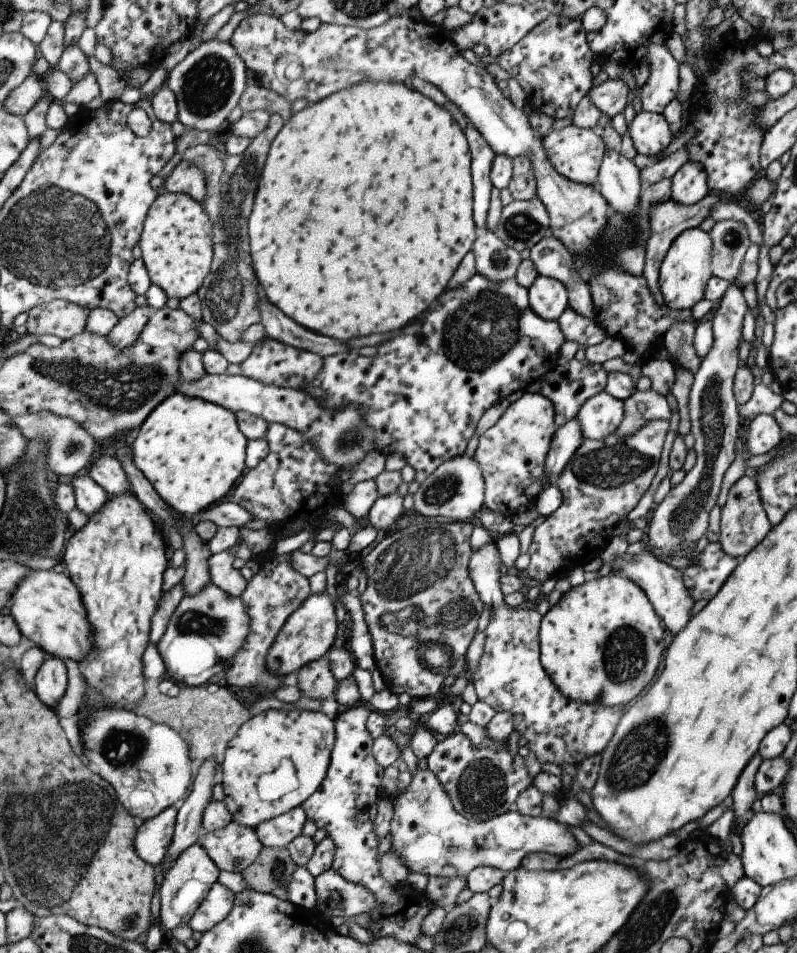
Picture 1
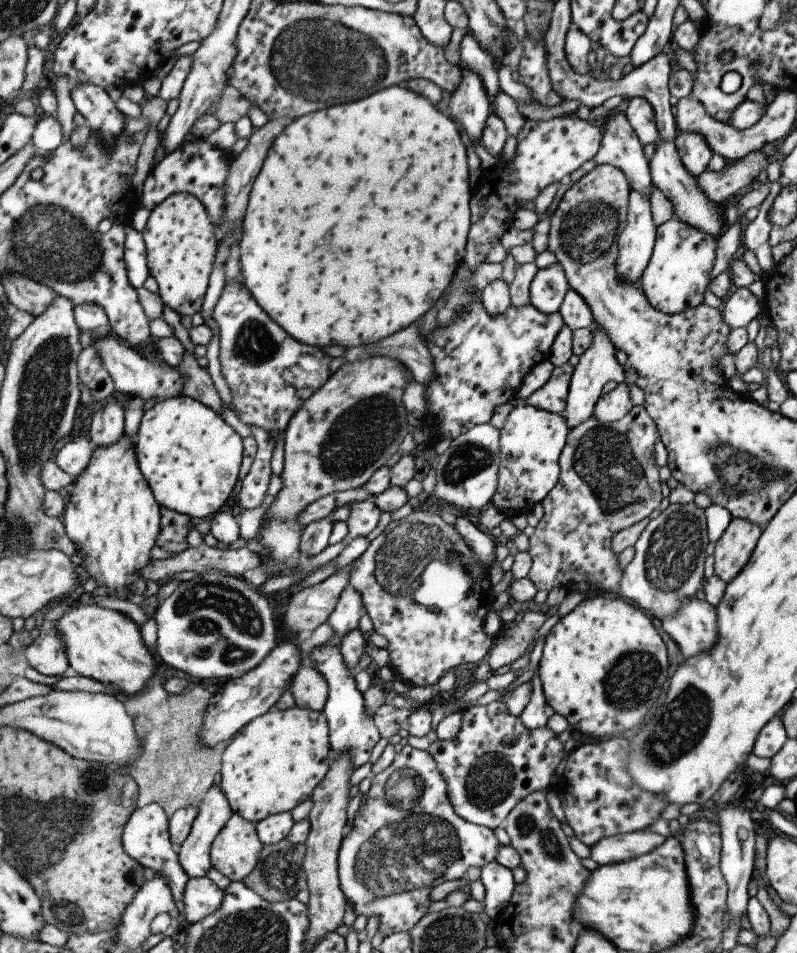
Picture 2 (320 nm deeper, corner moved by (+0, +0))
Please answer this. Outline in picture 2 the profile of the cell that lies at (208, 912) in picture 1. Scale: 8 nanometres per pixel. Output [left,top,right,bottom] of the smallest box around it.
[182,877,223,923]

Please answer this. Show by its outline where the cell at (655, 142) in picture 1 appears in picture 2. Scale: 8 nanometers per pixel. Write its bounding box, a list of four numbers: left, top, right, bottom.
[648,138,726,240]

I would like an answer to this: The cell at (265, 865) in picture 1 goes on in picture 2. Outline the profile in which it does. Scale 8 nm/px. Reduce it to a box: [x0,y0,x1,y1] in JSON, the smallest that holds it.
[242,838,306,903]

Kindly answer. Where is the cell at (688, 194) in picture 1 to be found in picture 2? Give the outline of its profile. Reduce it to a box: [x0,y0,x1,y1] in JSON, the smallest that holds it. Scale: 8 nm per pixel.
[673,130,713,177]

